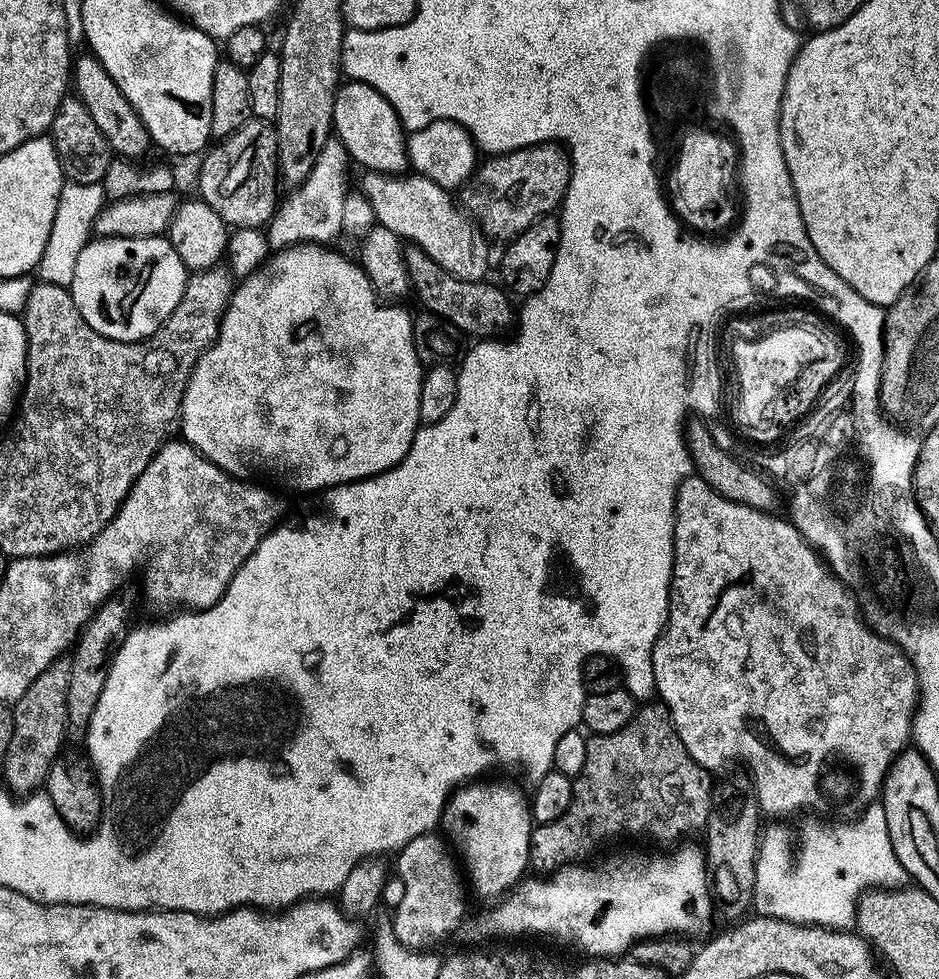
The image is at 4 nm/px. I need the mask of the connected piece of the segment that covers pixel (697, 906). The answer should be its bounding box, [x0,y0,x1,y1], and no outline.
[485,855,714,958]

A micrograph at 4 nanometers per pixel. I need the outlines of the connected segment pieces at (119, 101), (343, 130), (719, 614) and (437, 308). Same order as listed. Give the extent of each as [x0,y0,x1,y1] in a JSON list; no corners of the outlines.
[[70,54,153,161],[332,80,409,174],[652,474,918,818],[404,246,514,338]]

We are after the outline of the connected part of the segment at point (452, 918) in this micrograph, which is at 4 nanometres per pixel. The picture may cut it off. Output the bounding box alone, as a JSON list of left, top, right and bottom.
[390,834,466,950]

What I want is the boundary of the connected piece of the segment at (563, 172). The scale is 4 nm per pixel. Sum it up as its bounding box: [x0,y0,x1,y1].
[463,143,572,242]

